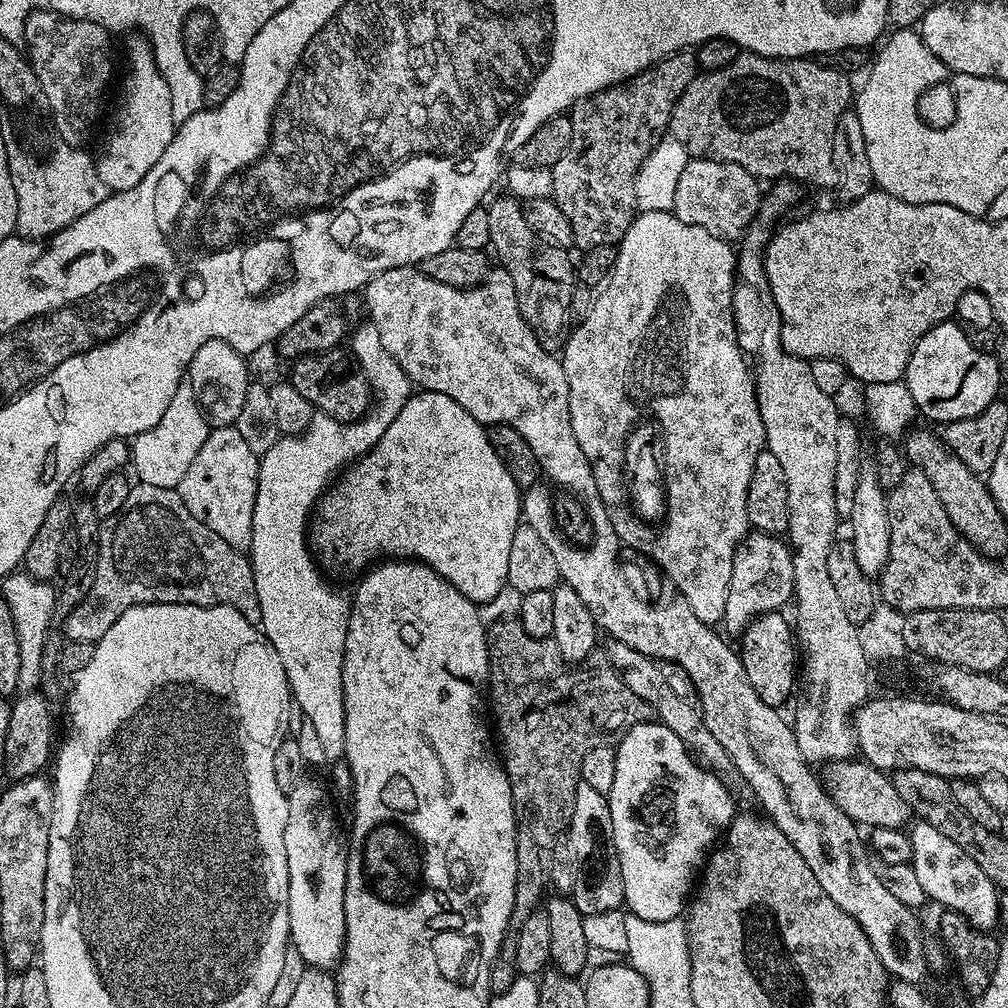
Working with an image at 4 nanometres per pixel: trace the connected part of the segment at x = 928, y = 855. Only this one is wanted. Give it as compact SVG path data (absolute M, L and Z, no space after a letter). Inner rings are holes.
M913 823L908 837L912 847L910 863L914 874L918 874L918 883L921 884L925 897L938 902L947 911L962 914L983 932L992 932L1000 920L1001 893L995 882L986 878L986 874L978 867L978 862L974 862L974 858L970 858L970 854L962 850L962 846L950 842L946 834L938 834L938 830L934 830L934 826L929 824Z

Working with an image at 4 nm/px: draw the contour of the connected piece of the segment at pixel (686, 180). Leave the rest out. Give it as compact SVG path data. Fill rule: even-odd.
M692 158L678 178L672 213L682 222L702 226L702 230L710 230L710 234L718 238L736 242L757 219L762 203L762 188L760 192L759 186L757 177L734 162Z

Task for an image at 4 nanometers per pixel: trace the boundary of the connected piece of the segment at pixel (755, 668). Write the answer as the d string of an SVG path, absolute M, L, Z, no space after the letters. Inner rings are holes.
M780 612L759 616L750 622L739 640L740 661L746 670L746 678L750 678L750 686L754 686L758 698L762 698L766 706L779 709L780 704L787 702L792 687L798 684L798 641L789 617L787 620Z

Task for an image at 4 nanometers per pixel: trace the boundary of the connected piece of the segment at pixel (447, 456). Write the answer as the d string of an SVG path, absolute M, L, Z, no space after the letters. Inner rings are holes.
M434 392L409 396L406 406L398 410L398 418L390 422L386 434L382 434L378 443L365 456L361 456L355 464L351 465L343 473L342 478L337 479L317 500L307 533L311 551L325 569L349 568L350 571L359 573L373 562L379 561L381 557L411 558L420 561L421 564L431 566L439 576L446 578L446 582L450 582L450 586L454 586L454 590L462 590L462 594L466 594L466 598L470 598L473 604L481 606L490 602L507 585L510 541L514 539L514 530L520 523L522 523L522 489L514 482L510 470L504 468L502 458L498 458L494 446L490 446L487 427L478 423L470 414L466 414L466 410L462 410L462 406L454 402L454 398L446 398L444 394Z

